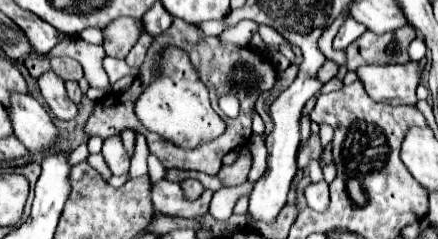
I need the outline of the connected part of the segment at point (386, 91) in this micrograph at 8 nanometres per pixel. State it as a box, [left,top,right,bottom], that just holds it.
[356,62,420,106]

